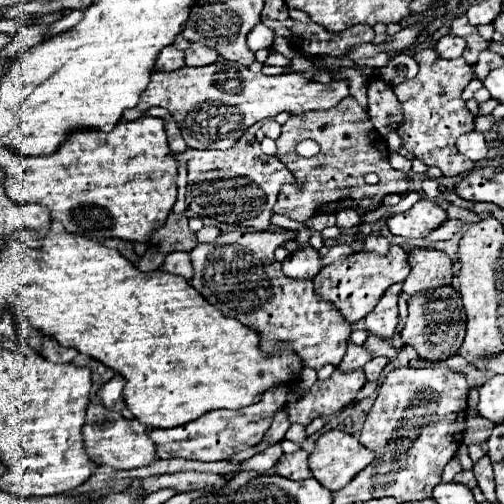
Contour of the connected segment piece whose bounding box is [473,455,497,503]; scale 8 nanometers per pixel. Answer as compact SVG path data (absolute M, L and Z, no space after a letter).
M485 455L483 459L479 459L475 465L473 465L473 473L475 473L475 479L477 479L477 485L481 487L485 499L489 503L497 503L495 499L495 481L493 481L493 469L491 469L491 461L489 457Z

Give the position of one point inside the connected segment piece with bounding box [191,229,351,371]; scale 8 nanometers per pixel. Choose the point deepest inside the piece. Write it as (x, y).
(237, 273)

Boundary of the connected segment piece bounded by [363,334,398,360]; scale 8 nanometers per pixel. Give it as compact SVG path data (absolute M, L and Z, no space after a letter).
M371 334L368 335L363 346L366 347L374 357L384 356L389 360L393 360L398 354L396 347L389 344L387 340Z

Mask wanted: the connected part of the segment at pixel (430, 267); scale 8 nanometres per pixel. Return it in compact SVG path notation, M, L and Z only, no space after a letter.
M417 247L409 251L409 263L411 273L403 283L403 291L407 295L423 295L435 291L437 287L451 285L453 261L447 253Z

